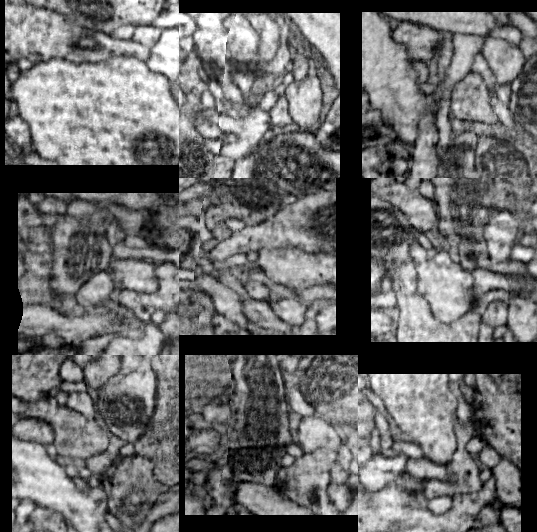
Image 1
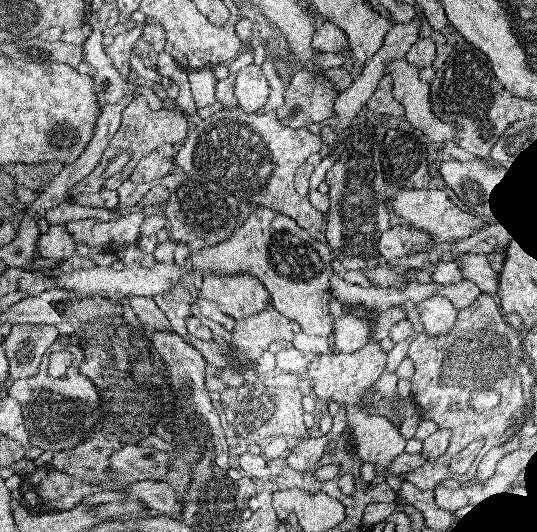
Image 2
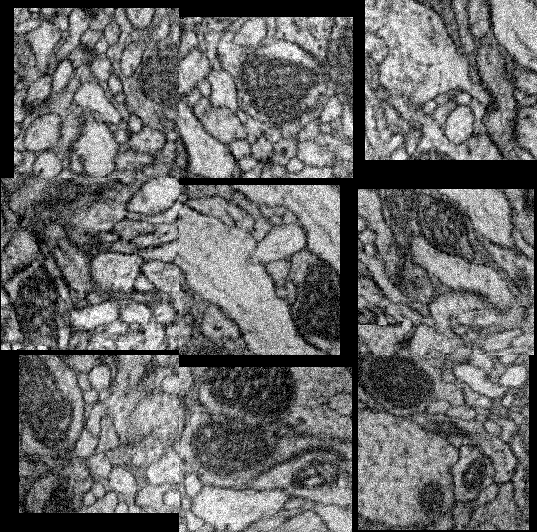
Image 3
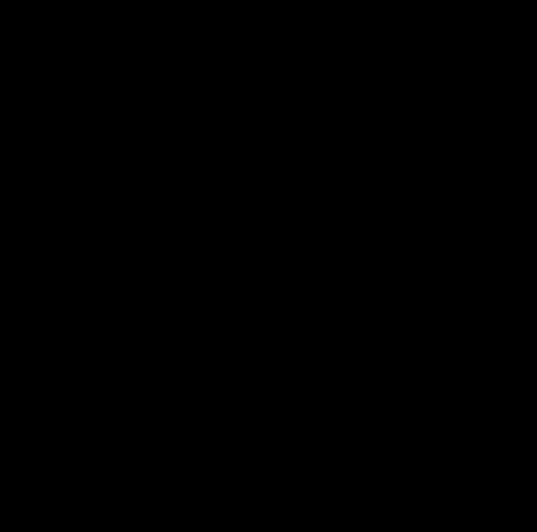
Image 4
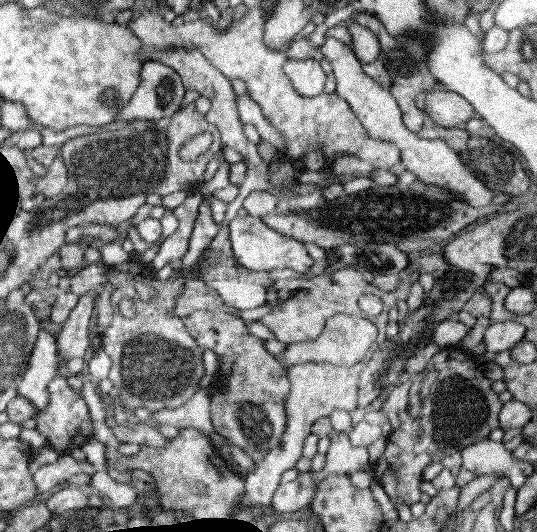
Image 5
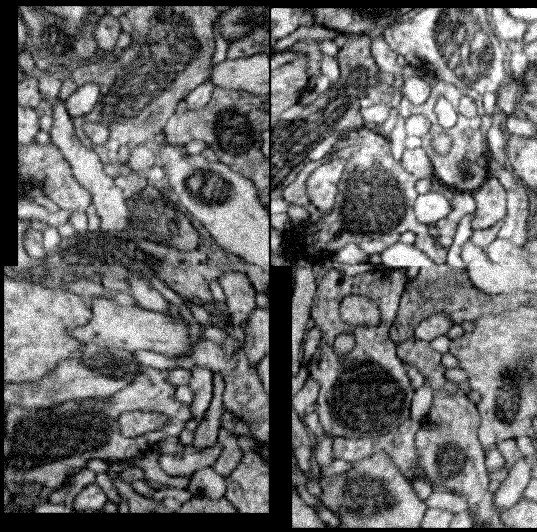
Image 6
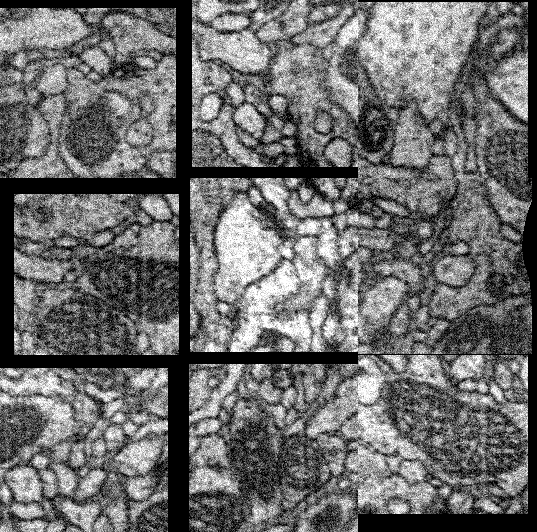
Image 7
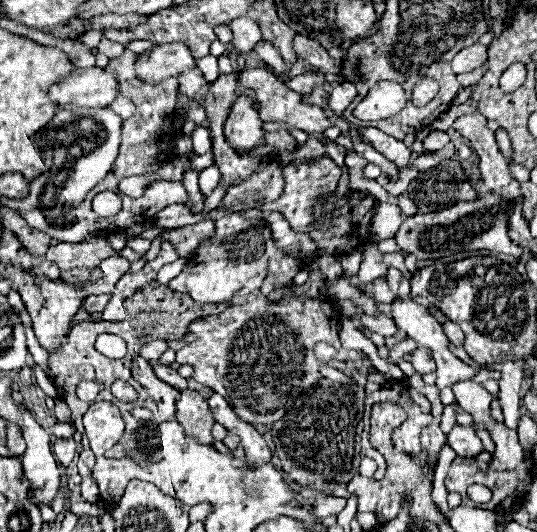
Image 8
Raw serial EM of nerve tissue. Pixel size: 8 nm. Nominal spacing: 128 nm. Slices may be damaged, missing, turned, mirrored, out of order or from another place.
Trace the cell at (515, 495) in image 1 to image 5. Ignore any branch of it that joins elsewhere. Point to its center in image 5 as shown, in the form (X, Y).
(515, 415)

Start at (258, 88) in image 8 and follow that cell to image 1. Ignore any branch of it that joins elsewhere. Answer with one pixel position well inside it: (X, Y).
(305, 101)

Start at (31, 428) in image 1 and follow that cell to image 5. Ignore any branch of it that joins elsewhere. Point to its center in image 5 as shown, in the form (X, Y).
(73, 342)

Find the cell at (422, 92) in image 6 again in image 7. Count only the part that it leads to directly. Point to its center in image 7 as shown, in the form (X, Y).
(133, 460)

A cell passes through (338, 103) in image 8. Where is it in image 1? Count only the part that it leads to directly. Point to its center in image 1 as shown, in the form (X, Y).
(422, 43)

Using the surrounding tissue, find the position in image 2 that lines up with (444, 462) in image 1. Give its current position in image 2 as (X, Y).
(374, 446)

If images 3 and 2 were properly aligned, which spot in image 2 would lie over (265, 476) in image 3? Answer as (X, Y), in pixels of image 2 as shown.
(243, 251)

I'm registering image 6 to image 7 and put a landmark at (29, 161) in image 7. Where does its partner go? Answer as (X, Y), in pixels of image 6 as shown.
(405, 461)

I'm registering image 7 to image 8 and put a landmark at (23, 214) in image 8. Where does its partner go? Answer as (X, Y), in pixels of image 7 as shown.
(349, 27)

